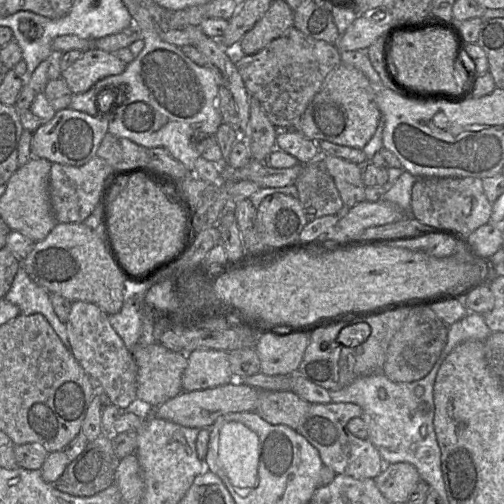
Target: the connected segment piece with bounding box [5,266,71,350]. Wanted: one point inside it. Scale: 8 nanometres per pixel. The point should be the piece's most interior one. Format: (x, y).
(31, 298)

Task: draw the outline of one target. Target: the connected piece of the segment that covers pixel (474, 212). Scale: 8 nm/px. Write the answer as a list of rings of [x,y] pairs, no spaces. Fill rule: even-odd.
[[[416,177],[411,193],[411,215],[422,224],[431,227],[448,227],[466,235],[489,223],[492,204],[485,195],[482,179]]]

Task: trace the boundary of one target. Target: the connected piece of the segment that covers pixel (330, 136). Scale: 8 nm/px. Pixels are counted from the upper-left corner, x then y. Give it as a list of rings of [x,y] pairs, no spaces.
[[[342,63],[326,76],[320,91],[293,130],[315,142],[328,141],[362,150],[373,137],[381,119],[375,89],[362,72]]]

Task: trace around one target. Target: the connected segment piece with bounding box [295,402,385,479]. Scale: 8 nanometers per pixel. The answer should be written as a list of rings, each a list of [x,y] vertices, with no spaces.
[[[354,403],[311,404],[295,431],[318,450],[323,465],[336,474],[375,479],[385,466],[378,449],[368,439],[354,436],[347,428],[350,419],[361,415],[361,407]]]

